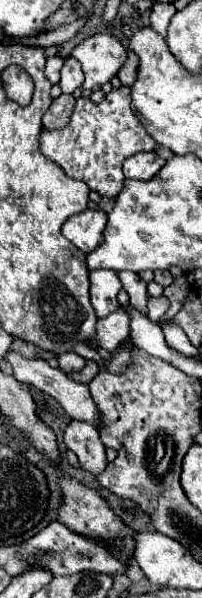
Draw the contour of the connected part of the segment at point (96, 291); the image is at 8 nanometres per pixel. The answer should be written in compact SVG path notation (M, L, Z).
M93 270L89 278L91 278L91 304L97 312L97 318L105 318L121 306L117 302L117 292L121 290L119 278L111 270L109 272Z

